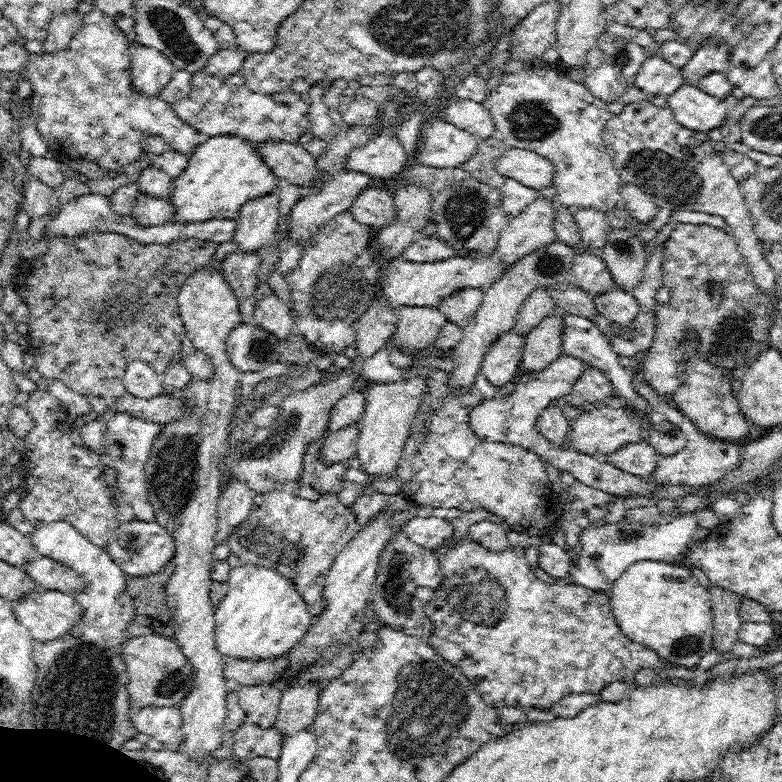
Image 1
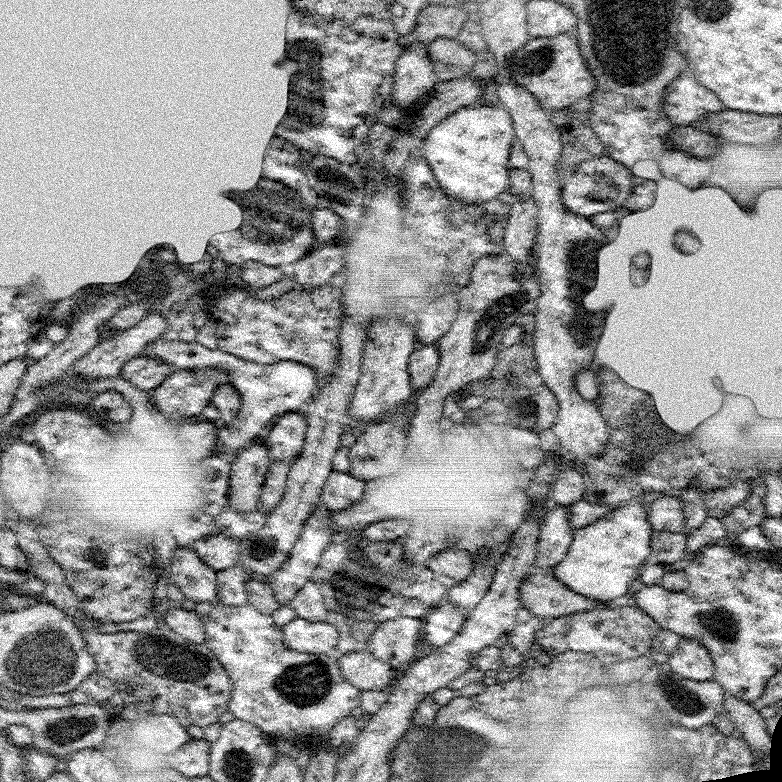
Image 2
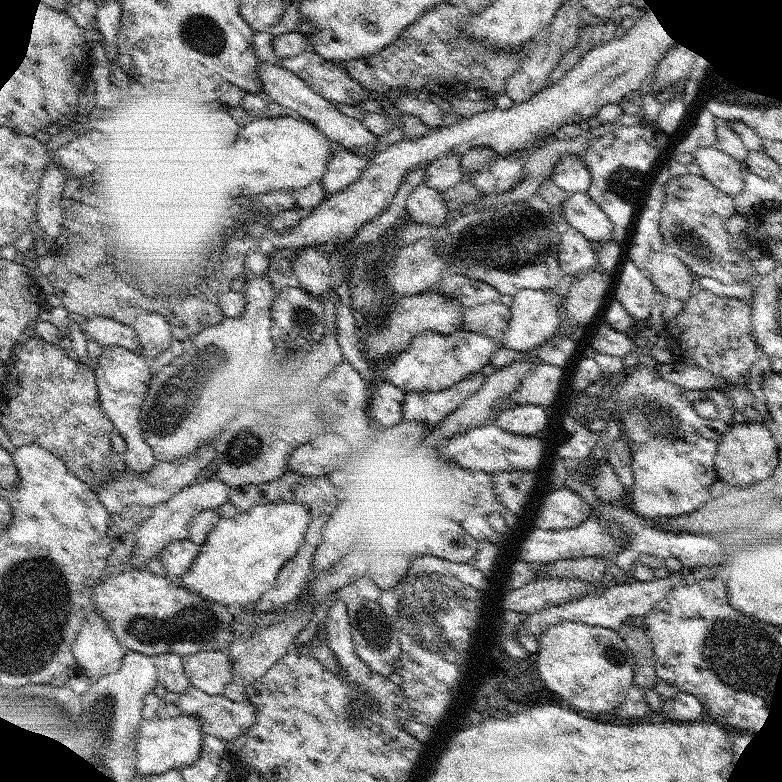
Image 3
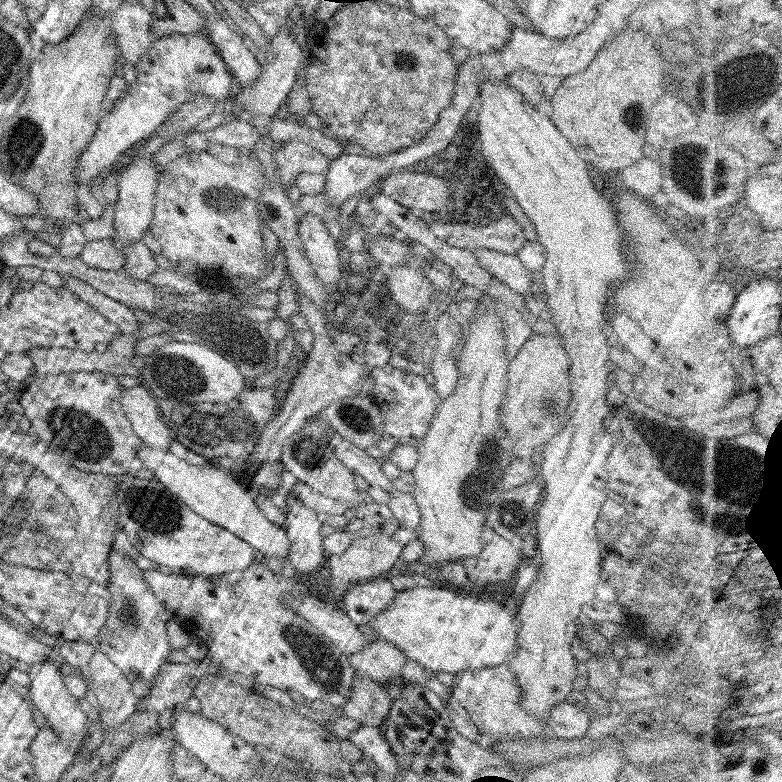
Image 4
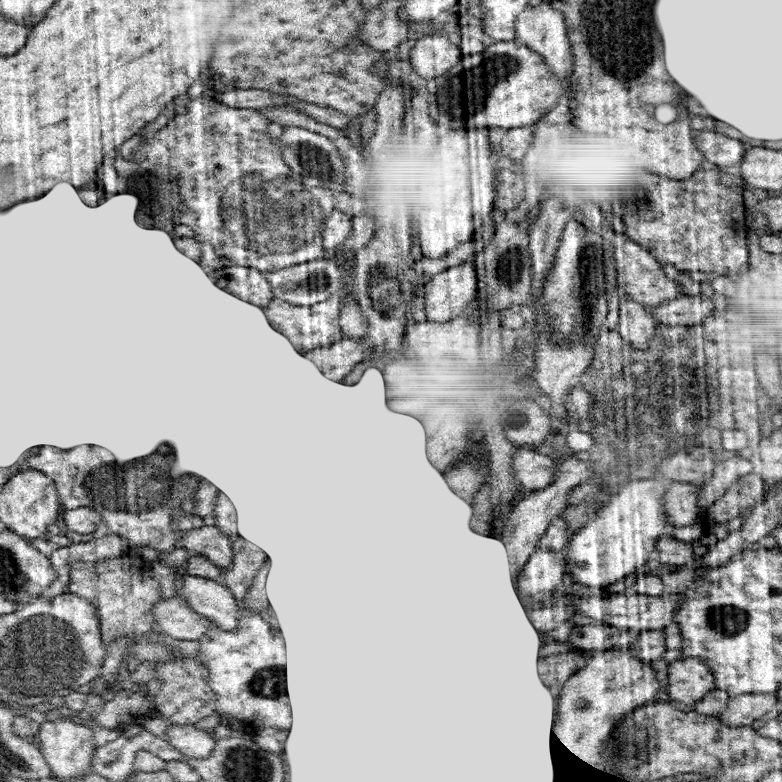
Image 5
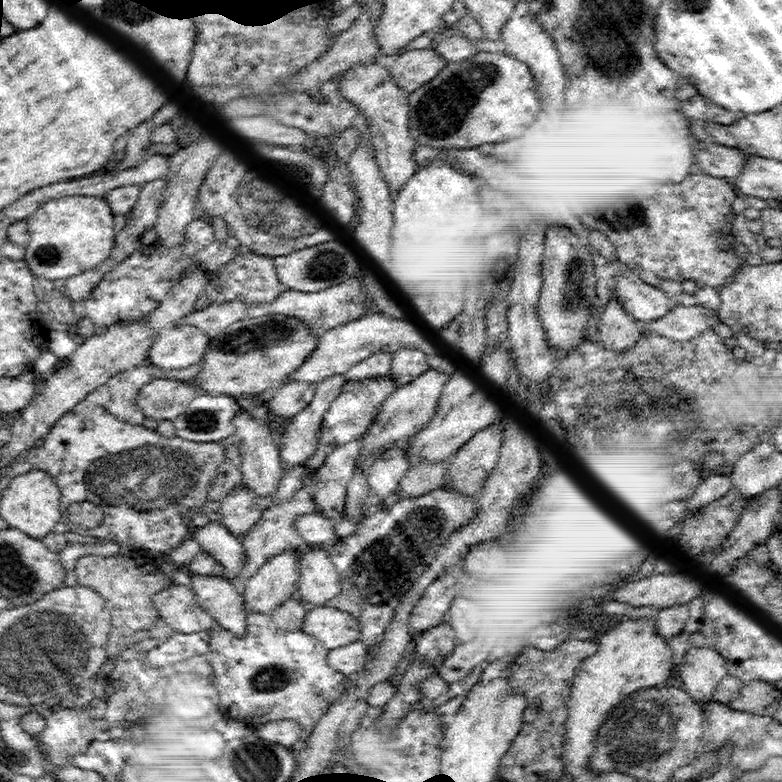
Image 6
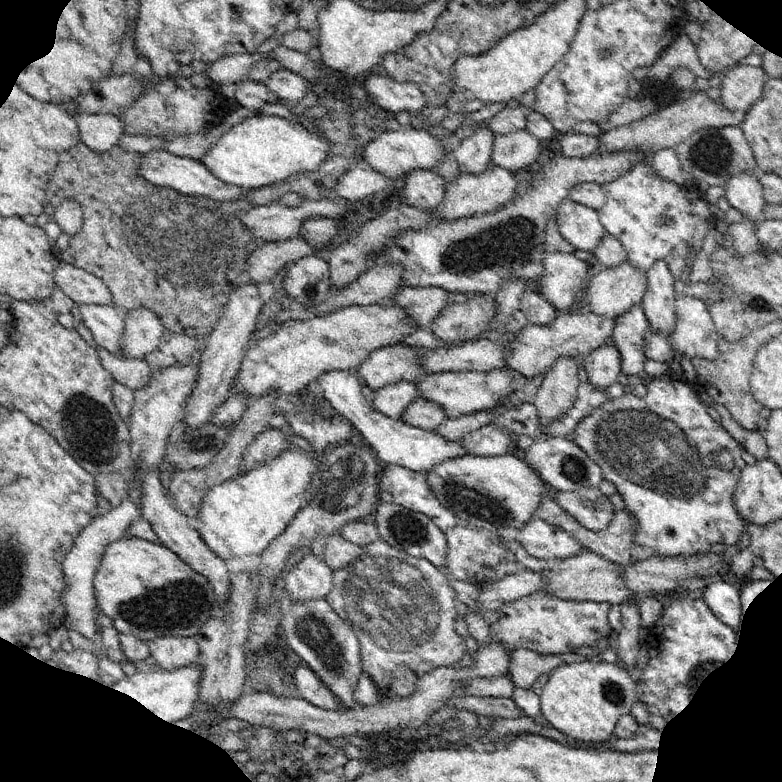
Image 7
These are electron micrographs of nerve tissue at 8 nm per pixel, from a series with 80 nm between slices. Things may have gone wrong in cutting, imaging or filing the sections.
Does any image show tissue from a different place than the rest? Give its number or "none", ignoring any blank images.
4

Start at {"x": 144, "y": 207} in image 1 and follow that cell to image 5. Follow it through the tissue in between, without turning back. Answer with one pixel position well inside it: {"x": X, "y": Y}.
{"x": 680, "y": 502}

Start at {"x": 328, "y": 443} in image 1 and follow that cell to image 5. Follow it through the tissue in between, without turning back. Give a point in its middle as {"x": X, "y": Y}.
{"x": 448, "y": 296}

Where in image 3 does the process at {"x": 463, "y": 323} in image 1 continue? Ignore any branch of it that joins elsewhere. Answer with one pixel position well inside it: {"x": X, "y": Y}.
{"x": 491, "y": 319}

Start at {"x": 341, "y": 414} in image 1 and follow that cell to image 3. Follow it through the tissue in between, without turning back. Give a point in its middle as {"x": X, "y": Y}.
{"x": 385, "y": 403}

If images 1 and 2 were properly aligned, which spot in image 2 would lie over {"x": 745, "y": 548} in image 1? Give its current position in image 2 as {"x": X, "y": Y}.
{"x": 12, "y": 311}

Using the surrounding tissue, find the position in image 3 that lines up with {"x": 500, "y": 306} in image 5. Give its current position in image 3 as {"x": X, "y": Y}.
{"x": 271, "y": 423}

